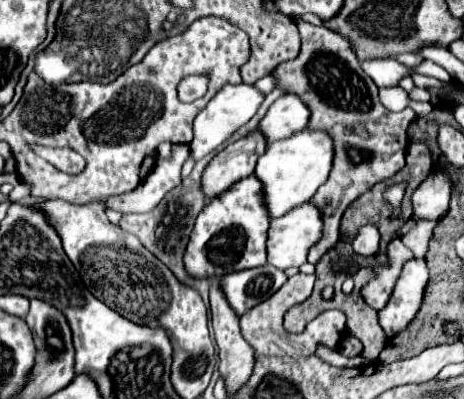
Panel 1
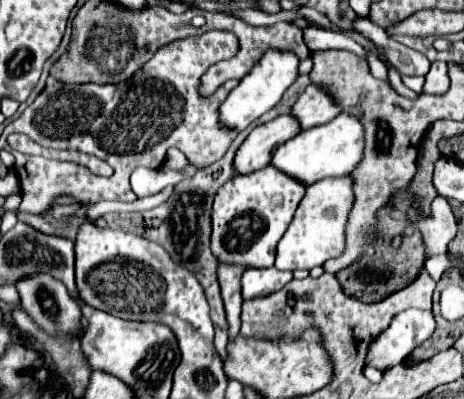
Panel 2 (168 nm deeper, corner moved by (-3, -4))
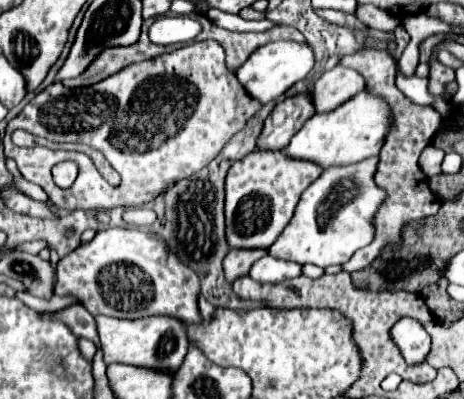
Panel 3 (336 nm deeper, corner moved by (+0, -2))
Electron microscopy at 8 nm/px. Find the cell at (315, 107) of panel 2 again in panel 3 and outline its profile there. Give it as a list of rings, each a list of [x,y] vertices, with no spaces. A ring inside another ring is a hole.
[[[336,66],[314,84],[312,96],[316,112],[328,112],[366,88],[366,80],[350,68]]]

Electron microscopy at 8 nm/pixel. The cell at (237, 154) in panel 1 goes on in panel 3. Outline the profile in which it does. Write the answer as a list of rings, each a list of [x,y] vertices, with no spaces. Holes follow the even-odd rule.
[[[300,92],[276,104],[264,122],[264,130],[258,138],[260,150],[282,150],[290,138],[302,128],[302,124],[314,114],[312,92]]]

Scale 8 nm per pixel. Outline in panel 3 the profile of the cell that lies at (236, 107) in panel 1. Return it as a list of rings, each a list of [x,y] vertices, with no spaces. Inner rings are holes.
[[[270,42],[262,48],[258,48],[238,70],[236,76],[240,80],[240,84],[248,90],[248,94],[252,94],[254,98],[258,98],[262,104],[282,96],[292,84],[296,84],[298,80],[306,78],[306,74],[312,70],[314,66],[314,50],[310,44],[298,44],[298,42]]]

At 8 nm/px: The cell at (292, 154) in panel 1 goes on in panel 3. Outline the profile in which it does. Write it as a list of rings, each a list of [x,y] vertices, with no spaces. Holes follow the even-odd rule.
[[[362,90],[344,104],[340,104],[336,110],[314,114],[312,118],[308,118],[300,132],[296,132],[290,144],[284,148],[284,152],[292,158],[316,162],[322,168],[354,164],[364,158],[378,156],[384,144],[384,136],[388,134],[390,122],[392,110],[388,108],[388,102],[384,102],[382,96]]]

